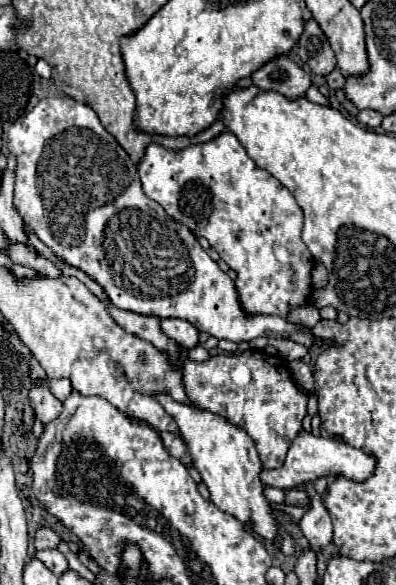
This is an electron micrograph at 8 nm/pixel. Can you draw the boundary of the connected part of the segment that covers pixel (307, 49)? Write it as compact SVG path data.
M309 19L305 23L305 29L299 37L297 47L299 47L297 53L301 61L307 63L313 73L325 77L335 69L335 53L315 19Z

